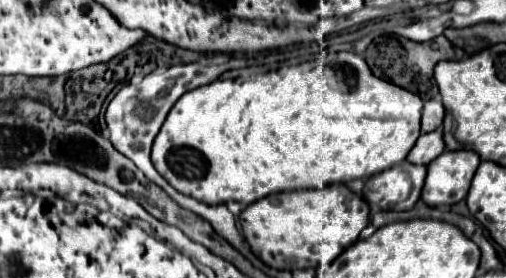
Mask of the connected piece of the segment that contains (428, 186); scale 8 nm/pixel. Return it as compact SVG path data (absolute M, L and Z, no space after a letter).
M446 150L428 164L422 200L430 206L450 206L466 198L480 156L472 150Z

